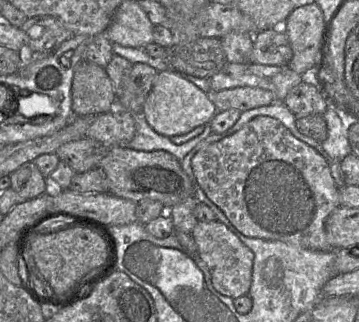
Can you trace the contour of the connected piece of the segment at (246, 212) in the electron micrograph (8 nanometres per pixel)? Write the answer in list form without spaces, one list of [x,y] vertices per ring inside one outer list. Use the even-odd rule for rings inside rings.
[[[257,116],[241,129],[200,149],[191,160],[197,183],[243,235],[278,240],[304,249],[333,250],[325,222],[340,204],[337,187],[326,159],[313,147],[296,138],[280,121]]]

